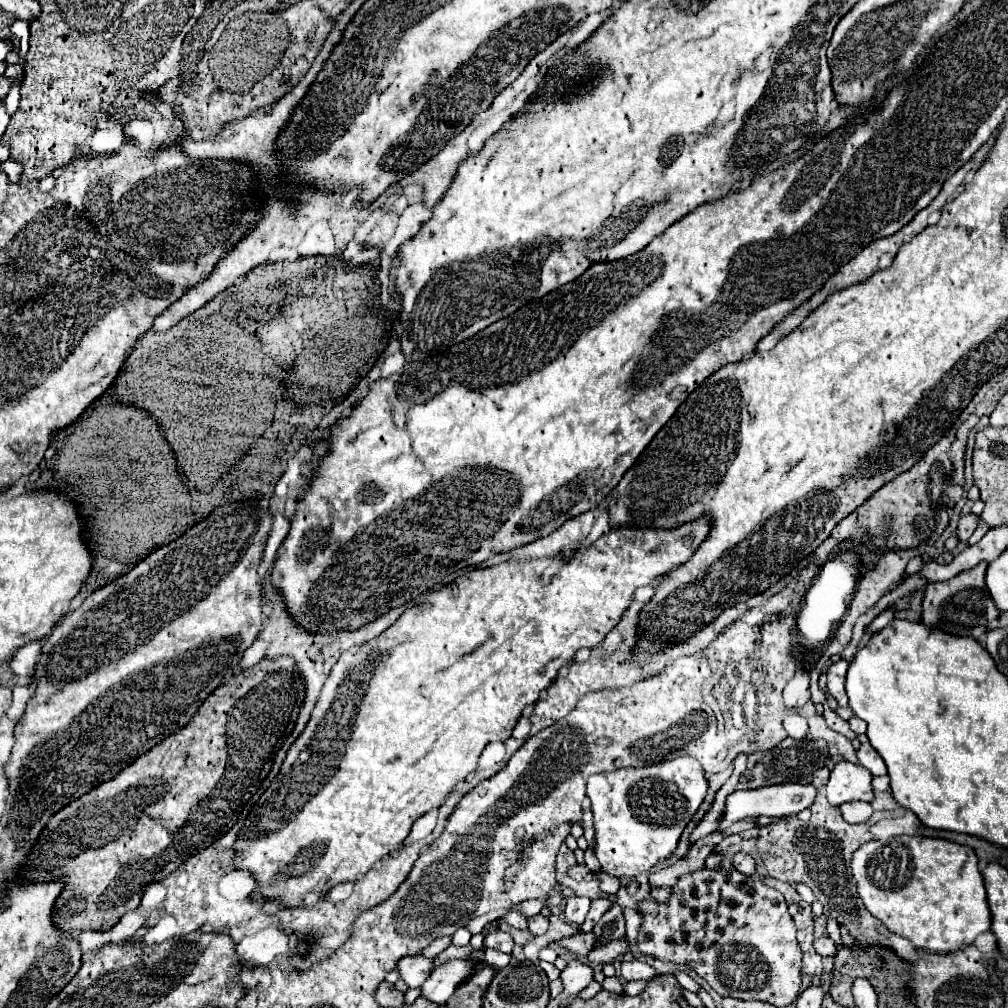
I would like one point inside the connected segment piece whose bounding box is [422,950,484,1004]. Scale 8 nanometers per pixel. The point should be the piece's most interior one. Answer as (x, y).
(441, 984)

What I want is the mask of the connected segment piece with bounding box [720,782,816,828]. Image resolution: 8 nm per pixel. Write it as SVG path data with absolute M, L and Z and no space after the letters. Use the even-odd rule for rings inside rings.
M778 784L778 786L764 786L764 788L750 788L750 790L736 790L734 794L728 796L726 800L726 812L724 818L720 820L720 828L728 828L736 820L744 818L756 818L756 816L790 816L798 814L800 810L812 806L816 798L816 786L814 784Z

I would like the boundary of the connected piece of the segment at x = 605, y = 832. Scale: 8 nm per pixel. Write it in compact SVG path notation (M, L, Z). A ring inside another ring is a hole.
M690 756L656 766L620 768L590 776L586 780L586 796L592 800L596 830L594 856L602 872L618 878L632 878L670 858L686 824L704 802L706 790L708 782L704 770Z

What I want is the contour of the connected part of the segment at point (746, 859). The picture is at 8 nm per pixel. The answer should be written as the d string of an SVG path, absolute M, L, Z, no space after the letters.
M736 852L736 854L732 856L732 866L734 866L738 872L746 874L746 876L752 876L752 874L754 874L754 860L752 860L752 856L748 856L748 854Z

